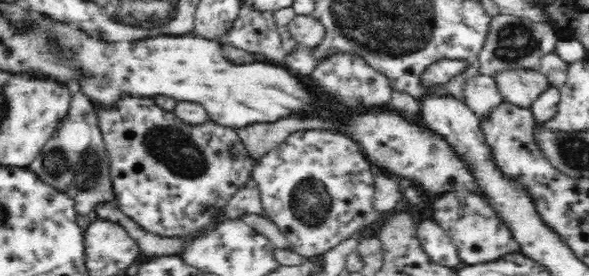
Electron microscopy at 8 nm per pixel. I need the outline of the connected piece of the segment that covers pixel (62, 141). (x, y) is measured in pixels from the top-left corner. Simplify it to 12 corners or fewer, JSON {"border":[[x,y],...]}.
{"border":[[88,95],[27,168],[78,215],[114,200]]}

